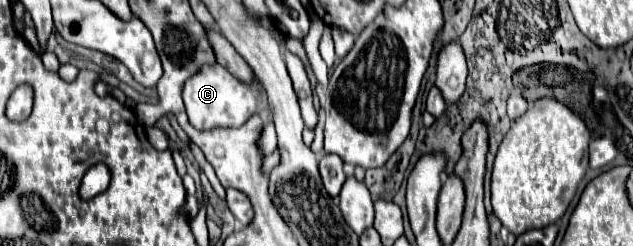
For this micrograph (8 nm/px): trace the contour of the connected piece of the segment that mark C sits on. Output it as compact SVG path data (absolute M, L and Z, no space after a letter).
M204 65L200 73L190 77L184 85L184 105L190 123L200 129L216 129L216 127L240 127L248 121L250 115L262 115L266 111L266 93L264 87L256 81L254 85L240 83L234 75L230 75L222 65Z

